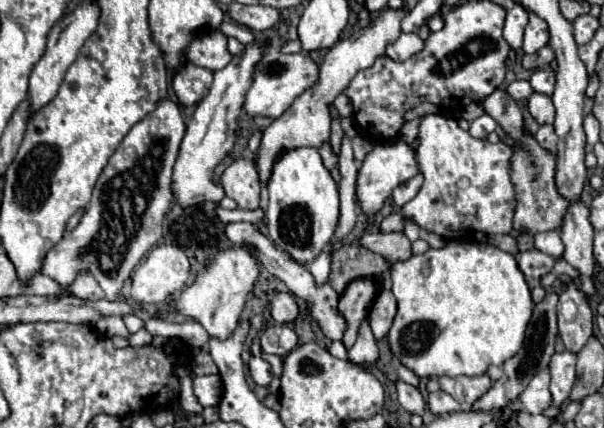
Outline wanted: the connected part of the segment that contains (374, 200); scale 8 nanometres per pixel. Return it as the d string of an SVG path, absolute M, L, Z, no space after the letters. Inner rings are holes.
M392 139L390 143L380 143L372 149L372 153L366 155L362 161L362 167L358 169L358 181L356 181L356 199L360 203L360 209L364 215L372 217L376 215L384 201L392 195L392 189L398 187L400 183L408 181L418 173L418 163L416 163L416 153L404 143L402 139Z

